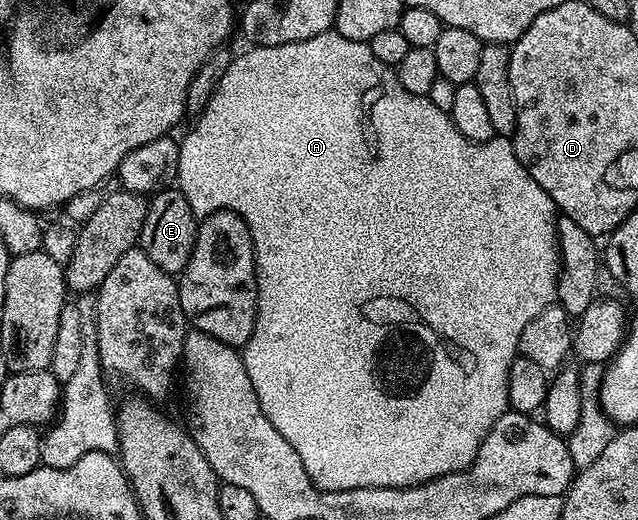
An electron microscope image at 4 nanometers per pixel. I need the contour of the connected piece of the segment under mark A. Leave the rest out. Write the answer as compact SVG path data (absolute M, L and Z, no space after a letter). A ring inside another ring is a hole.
M333 29L333 30L330 30L330 31L327 31L327 32L326 32L326 33L318 33L318 37L310 37L310 38L309 38L309 39L307 39L307 40L306 40L306 41L294 41L294 42L293 42L293 43L287 43L287 44L286 44L286 45L274 45L274 46L273 46L273 47L258 47L258 46L253 46L253 47L252 47L252 48L251 48L251 49L248 49L248 50L252 50L252 51L244 51L244 52L242 52L242 53L241 53L241 55L240 55L240 52L239 52L239 54L237 54L237 55L236 55L236 56L235 56L235 58L233 58L233 61L232 61L232 64L231 64L231 65L230 65L230 69L226 69L226 73L222 73L222 77L221 77L221 78L220 78L220 80L219 80L219 81L218 81L218 85L217 85L217 86L216 86L216 88L215 88L215 89L214 89L214 93L213 93L213 94L212 94L212 96L211 96L211 97L210 97L210 101L209 101L209 102L208 102L208 104L206 104L206 105L205 105L205 106L204 106L204 109L203 109L203 111L201 111L201 112L200 112L200 114L199 114L199 115L197 115L197 116L195 116L195 119L194 119L194 122L193 122L193 123L196 123L196 124L194 124L194 125L193 125L193 127L192 127L192 128L190 128L190 129L189 129L189 131L188 131L188 136L186 136L186 137L185 137L185 139L183 139L183 138L181 138L181 139L180 139L180 140L179 140L179 145L180 145L180 160L179 160L179 161L178 161L178 169L177 169L177 170L176 170L176 179L177 179L177 180L178 180L178 189L179 189L179 191L180 191L180 192L182 192L182 194L184 194L184 196L185 196L185 197L186 197L186 201L190 201L190 209L191 209L191 210L192 210L192 211L193 211L193 213L195 213L195 215L196 215L196 216L198 216L198 217L203 217L203 216L205 216L205 215L212 215L212 214L213 214L213 213L215 213L215 211L233 211L233 212L234 212L234 213L235 213L235 215L240 215L240 216L241 216L241 217L243 217L243 219L244 219L244 220L245 220L245 221L246 221L246 225L247 225L247 226L248 226L248 228L249 228L249 229L250 229L250 233L251 233L251 234L252 234L252 248L253 248L253 249L254 249L254 253L255 253L255 254L256 254L256 320L255 320L255 321L254 321L254 333L250 333L250 337L249 337L249 338L248 338L248 340L246 340L246 342L245 342L245 343L244 343L244 346L243 346L243 348L242 348L242 354L243 354L243 357L244 357L244 364L245 364L245 365L246 365L246 373L250 373L250 385L254 385L254 393L258 393L258 401L259 401L259 402L260 402L260 404L261 404L261 405L262 405L262 413L266 413L266 417L270 417L270 425L274 425L274 429L278 429L278 433L282 433L282 437L286 437L286 441L290 441L290 445L294 445L294 453L298 453L298 457L302 457L302 465L306 465L306 473L310 473L310 477L311 477L311 478L312 478L312 479L313 479L313 481L314 481L314 482L315 482L315 483L316 483L316 485L317 485L317 487L319 487L319 488L320 488L320 490L321 490L321 491L341 491L341 490L342 490L342 489L358 489L358 488L359 488L359 487L419 487L419 486L420 486L420 484L421 484L421 483L428 483L428 482L430 482L430 480L432 480L432 479L437 479L437 478L438 478L438 477L442 477L442 476L443 476L443 475L449 475L449 474L450 474L450 473L454 473L454 472L455 472L455 471L464 471L464 470L465 470L465 469L466 469L466 468L467 468L467 467L468 467L468 466L469 466L469 465L471 465L471 463L472 463L472 462L473 462L473 461L474 461L474 457L475 457L475 456L476 456L476 454L477 454L477 453L478 453L478 449L479 449L479 448L480 448L480 446L481 446L481 445L482 445L482 441L483 441L483 440L484 440L484 438L485 438L485 437L486 437L486 433L490 433L490 429L491 429L491 428L492 428L492 426L493 426L493 425L494 425L494 421L498 421L498 417L502 417L502 416L503 416L503 415L504 415L504 412L505 412L505 411L507 411L507 410L509 410L509 404L508 404L508 397L507 397L507 379L508 379L508 378L509 378L509 377L510 377L510 369L511 369L511 365L512 365L512 362L514 362L514 361L515 361L515 359L516 359L516 357L517 357L517 356L518 356L518 352L519 352L519 350L520 350L520 347L519 347L519 338L520 338L520 337L522 337L522 331L523 331L523 330L524 330L524 329L525 329L525 328L526 328L526 323L527 323L527 322L528 322L528 321L533 321L533 319L534 319L534 317L536 317L536 316L538 316L538 313L542 313L542 311L543 311L543 310L544 310L544 309L546 309L546 308L547 308L547 307L548 307L548 306L550 306L550 305L552 305L552 304L555 304L555 303L556 303L556 302L557 302L557 275L558 275L558 274L559 274L559 272L560 272L560 242L559 242L559 240L558 240L558 239L557 239L557 220L558 220L558 212L557 212L557 210L556 210L556 206L555 206L555 205L554 205L554 201L553 201L553 200L552 200L552 198L550 198L550 196L549 196L549 195L548 195L548 194L547 194L547 193L546 193L546 189L542 189L542 185L538 185L538 181L534 181L534 177L530 177L530 173L526 173L526 169L525 169L525 168L524 168L524 166L523 166L523 165L522 165L522 161L518 161L518 157L517 157L517 156L516 156L516 154L515 154L515 153L514 153L514 149L513 149L513 148L512 148L512 141L511 141L511 138L508 138L508 137L493 137L493 139L491 139L491 141L489 141L489 142L488 142L488 143L475 143L475 142L474 142L474 141L470 141L470 140L469 140L469 139L467 139L467 138L466 138L466 137L462 137L462 133L458 133L458 129L457 129L457 128L456 128L456 126L455 126L455 125L454 125L454 121L453 121L453 120L452 120L452 116L451 116L451 115L449 115L449 114L448 114L448 112L446 112L446 111L443 111L443 110L442 110L442 109L438 109L438 105L434 105L434 101L430 101L430 100L429 100L429 99L428 99L428 96L426 96L426 95L419 95L419 94L418 94L418 93L410 93L410 92L409 92L409 91L408 91L408 90L407 90L407 89L402 89L402 81L398 81L398 77L397 77L397 76L396 76L396 73L395 73L395 70L393 70L393 68L390 68L390 67L387 67L387 66L386 66L386 65L382 65L382 61L378 61L378 57L374 57L374 53L370 53L370 49L369 49L369 48L368 48L368 44L367 44L367 43L359 43L359 42L358 42L358 41L350 41L350 40L349 40L349 39L347 39L347 38L346 38L346 37L342 37L342 36L341 36L341 35L340 35L340 34L338 34L338 33L337 33L337 32L336 32L336 30L335 30L335 29Z

